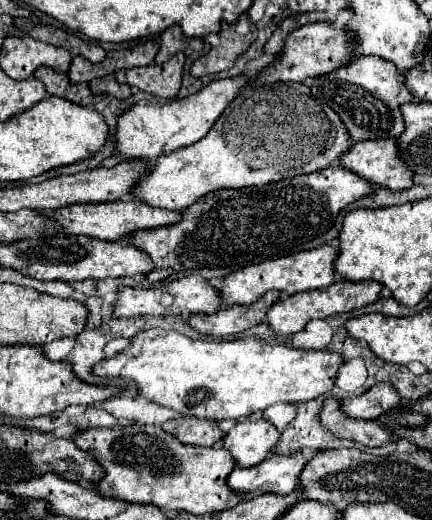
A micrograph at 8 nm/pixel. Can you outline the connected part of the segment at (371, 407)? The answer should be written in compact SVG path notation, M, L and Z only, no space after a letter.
M377 382L361 396L341 400L341 412L345 412L349 418L377 420L381 414L395 408L401 408L401 398L387 382Z

